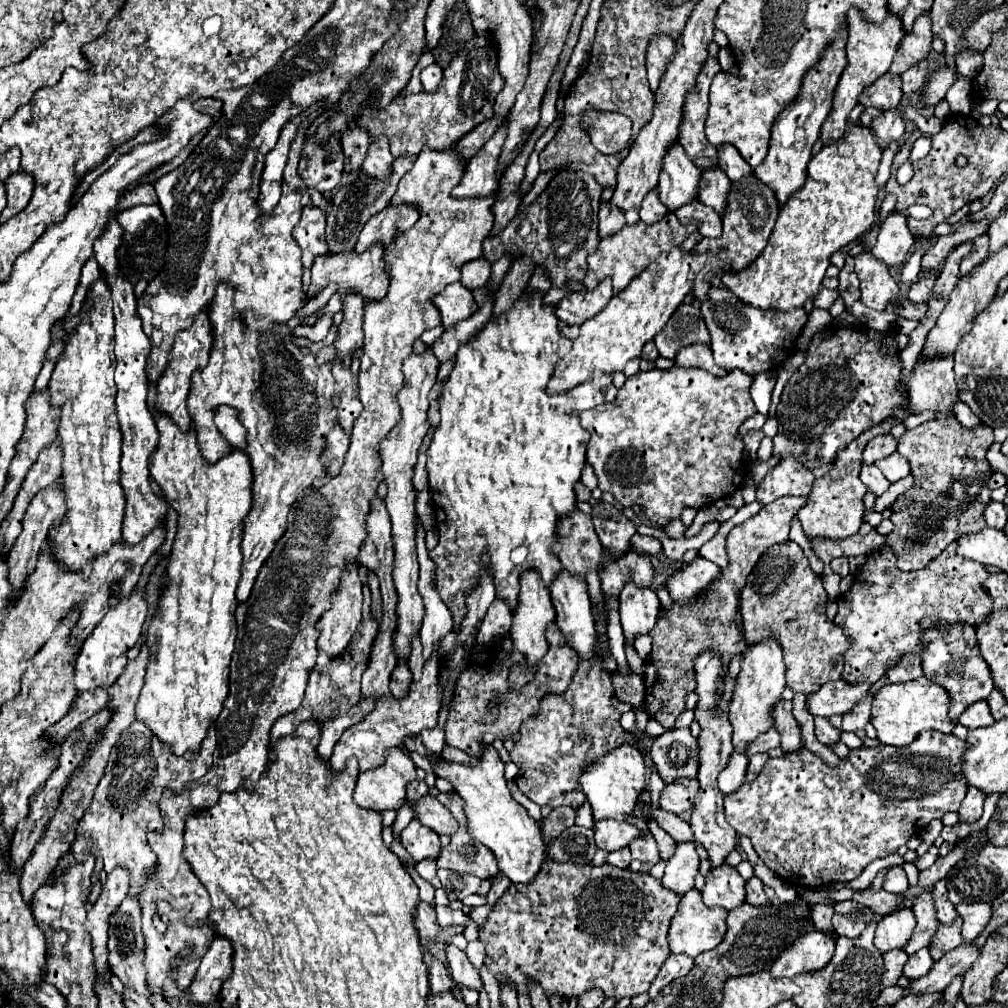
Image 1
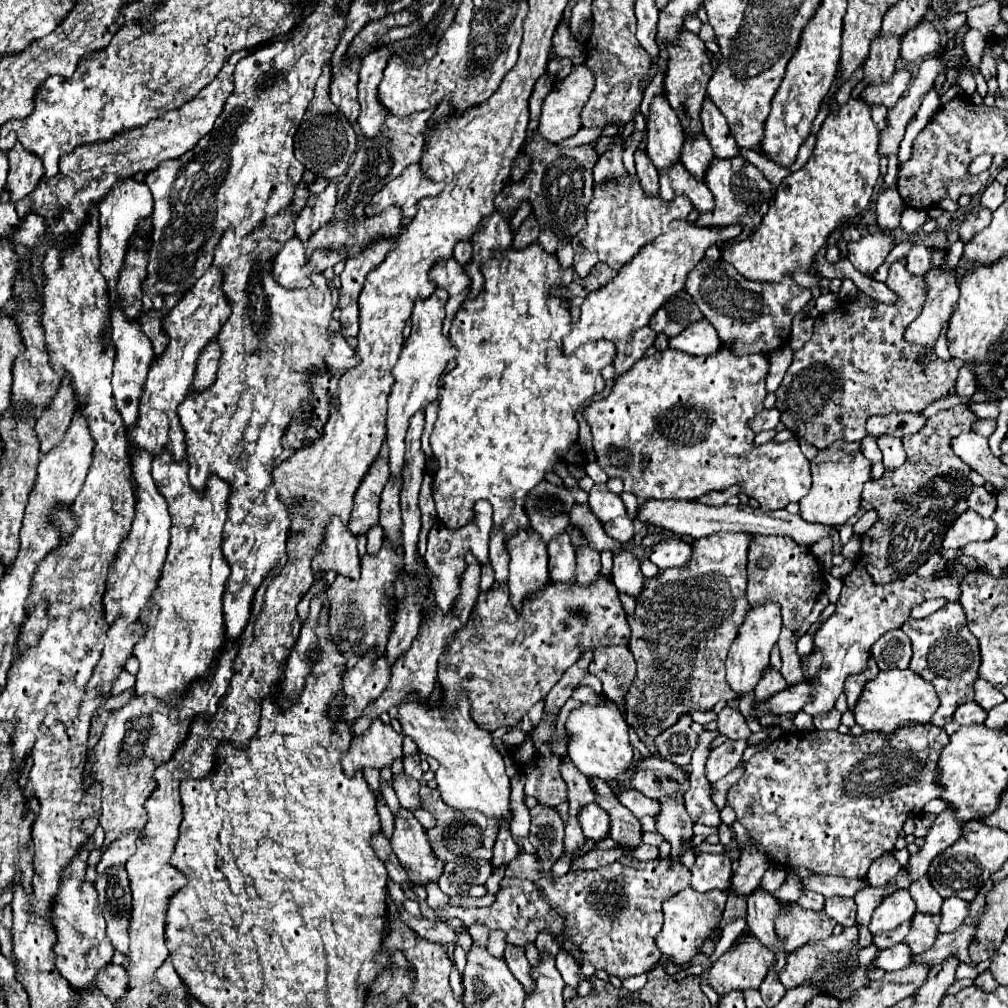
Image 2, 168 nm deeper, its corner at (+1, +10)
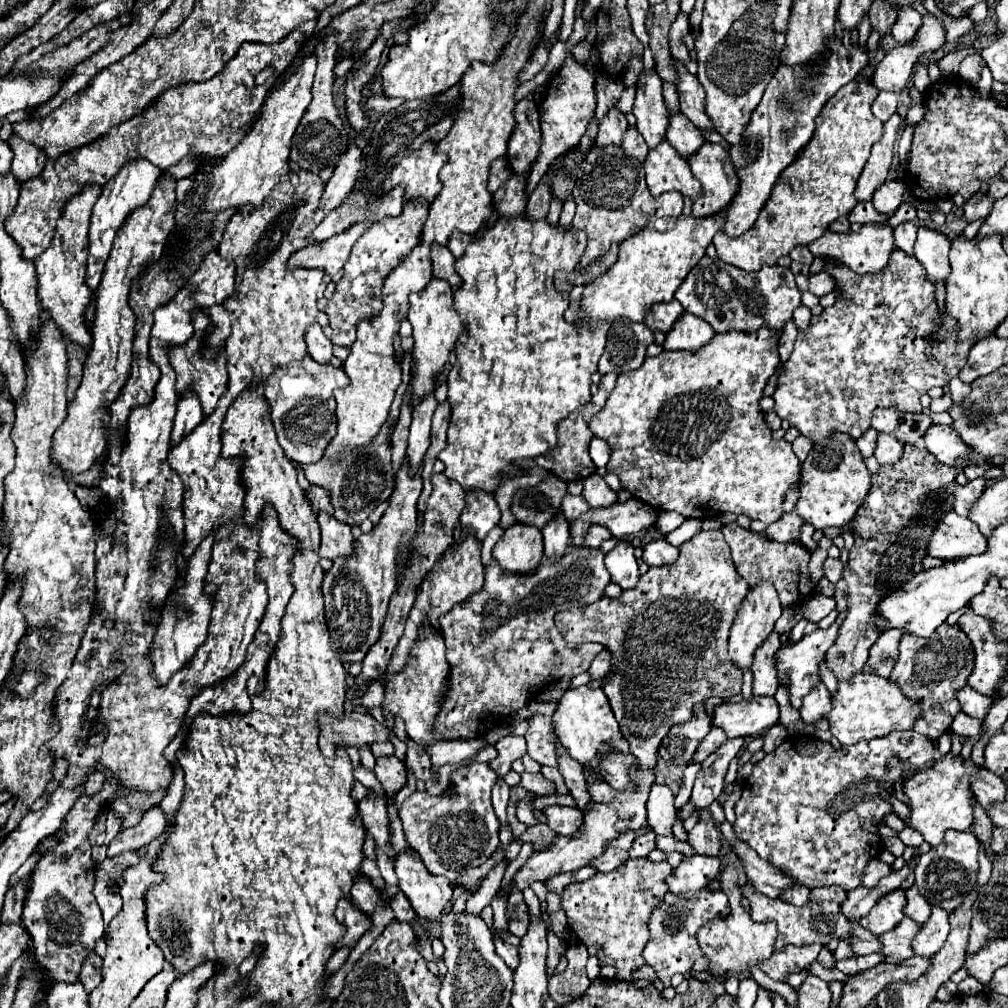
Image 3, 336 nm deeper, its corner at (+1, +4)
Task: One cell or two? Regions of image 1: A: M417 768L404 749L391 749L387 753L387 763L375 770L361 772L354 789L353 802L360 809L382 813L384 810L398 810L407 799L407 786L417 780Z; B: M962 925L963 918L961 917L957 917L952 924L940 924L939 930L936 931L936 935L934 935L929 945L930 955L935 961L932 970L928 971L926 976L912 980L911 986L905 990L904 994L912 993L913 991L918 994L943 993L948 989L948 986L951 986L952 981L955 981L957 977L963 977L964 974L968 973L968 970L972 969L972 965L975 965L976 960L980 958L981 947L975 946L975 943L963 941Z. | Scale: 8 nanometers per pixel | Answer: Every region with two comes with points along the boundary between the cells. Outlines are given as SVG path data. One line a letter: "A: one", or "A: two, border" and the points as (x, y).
A: one
B: two, border (963, 942), (950, 949), (935, 961)

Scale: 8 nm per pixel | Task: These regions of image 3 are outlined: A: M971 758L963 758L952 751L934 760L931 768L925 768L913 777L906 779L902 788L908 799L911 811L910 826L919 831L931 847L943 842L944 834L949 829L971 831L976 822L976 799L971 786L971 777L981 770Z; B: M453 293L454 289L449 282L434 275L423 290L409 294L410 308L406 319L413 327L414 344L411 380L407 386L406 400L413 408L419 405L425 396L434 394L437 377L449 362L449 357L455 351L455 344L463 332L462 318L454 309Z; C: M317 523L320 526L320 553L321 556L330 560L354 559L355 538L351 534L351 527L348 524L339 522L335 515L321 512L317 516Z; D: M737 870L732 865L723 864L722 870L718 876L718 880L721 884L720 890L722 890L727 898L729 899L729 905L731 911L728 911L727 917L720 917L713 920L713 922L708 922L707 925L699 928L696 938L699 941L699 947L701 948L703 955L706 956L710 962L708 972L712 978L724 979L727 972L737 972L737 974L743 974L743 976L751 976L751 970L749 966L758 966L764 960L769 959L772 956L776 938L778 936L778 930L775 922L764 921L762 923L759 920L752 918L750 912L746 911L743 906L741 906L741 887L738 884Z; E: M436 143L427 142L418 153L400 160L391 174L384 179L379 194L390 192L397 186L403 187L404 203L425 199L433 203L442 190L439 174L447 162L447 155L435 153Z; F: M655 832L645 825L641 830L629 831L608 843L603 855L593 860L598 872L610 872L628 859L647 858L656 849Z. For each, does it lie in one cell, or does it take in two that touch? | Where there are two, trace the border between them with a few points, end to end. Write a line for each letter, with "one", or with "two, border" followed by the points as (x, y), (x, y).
A: one
B: one
C: one
D: one
E: one
F: two, border (649, 830), (641, 833), (631, 843), (628, 850), (630, 858)

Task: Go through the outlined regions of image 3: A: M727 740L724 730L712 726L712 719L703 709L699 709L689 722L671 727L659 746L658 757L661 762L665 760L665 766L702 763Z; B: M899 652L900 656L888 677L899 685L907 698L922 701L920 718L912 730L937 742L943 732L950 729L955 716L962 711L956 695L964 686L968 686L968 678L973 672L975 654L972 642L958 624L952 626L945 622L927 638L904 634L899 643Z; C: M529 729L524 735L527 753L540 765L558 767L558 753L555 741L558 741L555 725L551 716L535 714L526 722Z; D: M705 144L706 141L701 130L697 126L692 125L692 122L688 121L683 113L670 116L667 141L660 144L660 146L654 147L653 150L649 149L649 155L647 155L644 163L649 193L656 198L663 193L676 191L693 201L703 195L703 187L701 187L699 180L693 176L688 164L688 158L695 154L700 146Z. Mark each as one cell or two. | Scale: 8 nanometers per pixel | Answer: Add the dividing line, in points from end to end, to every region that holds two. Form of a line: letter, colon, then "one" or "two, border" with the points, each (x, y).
A: two, border (712, 726), (699, 742), (692, 756), (692, 761)
B: one
C: one
D: two, border (665, 141), (676, 152), (687, 161)

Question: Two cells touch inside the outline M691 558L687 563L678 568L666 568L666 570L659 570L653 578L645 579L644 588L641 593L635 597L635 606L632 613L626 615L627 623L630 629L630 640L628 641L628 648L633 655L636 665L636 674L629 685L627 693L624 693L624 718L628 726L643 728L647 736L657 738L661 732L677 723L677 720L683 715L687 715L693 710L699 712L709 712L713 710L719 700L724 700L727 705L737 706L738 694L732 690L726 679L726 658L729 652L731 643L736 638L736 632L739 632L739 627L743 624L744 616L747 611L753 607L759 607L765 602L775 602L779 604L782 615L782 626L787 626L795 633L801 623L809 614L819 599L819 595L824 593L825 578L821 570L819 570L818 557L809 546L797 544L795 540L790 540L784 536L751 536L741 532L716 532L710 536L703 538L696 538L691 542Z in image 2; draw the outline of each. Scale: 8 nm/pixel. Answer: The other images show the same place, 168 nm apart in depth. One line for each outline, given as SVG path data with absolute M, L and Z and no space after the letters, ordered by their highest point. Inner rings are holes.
M716 532L716 534L710 534L710 536L703 538L696 538L691 542L691 558L687 563L678 568L666 568L666 570L659 570L653 578L645 579L644 588L641 593L635 597L635 606L632 613L626 615L627 623L630 629L630 640L628 641L628 648L633 655L636 665L636 674L629 685L627 693L624 693L624 718L627 721L628 726L637 728L643 728L647 736L651 738L657 738L661 732L673 726L677 723L677 720L683 715L687 715L693 710L699 710L699 712L709 712L713 710L719 700L724 700L727 705L737 706L738 694L732 690L727 683L726 679L726 658L729 652L731 643L736 638L736 632L739 632L739 627L743 624L744 616L750 609L750 604L747 601L746 590L748 575L746 571L747 567L747 552L748 545L752 536L741 532Z
M752 536L747 552L747 590L746 597L750 608L759 607L765 602L775 602L779 604L782 615L782 626L787 626L795 633L801 623L809 614L819 599L819 595L824 593L825 578L819 570L818 557L809 546L797 544L795 540L790 540L784 536Z

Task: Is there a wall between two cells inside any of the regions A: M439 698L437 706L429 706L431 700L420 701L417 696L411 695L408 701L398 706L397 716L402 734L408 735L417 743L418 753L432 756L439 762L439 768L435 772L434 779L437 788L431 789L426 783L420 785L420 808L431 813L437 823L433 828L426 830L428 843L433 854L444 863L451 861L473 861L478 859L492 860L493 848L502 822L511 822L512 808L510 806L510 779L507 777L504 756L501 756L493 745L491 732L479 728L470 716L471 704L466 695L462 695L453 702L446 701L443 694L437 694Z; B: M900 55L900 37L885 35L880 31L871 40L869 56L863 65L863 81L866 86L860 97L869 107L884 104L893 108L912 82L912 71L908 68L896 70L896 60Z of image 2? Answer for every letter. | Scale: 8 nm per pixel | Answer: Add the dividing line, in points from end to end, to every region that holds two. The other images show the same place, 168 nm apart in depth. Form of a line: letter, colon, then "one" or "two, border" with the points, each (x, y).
A: two, border (435, 789), (445, 803), (459, 809), (476, 809), (499, 823)
B: two, border (895, 68), (884, 80), (867, 84)

